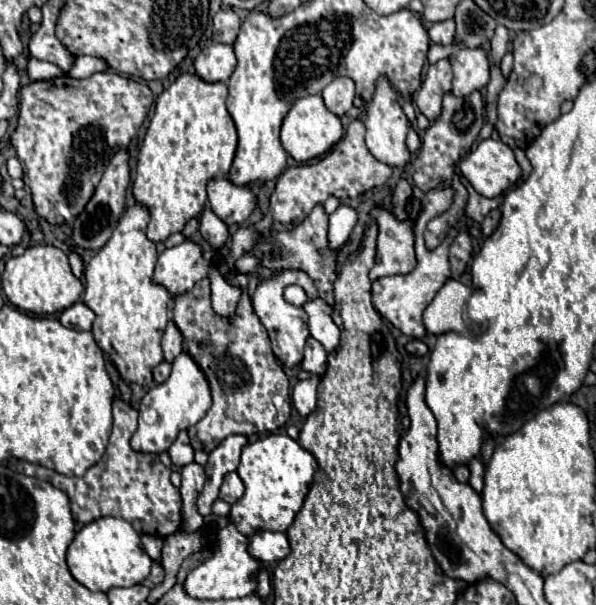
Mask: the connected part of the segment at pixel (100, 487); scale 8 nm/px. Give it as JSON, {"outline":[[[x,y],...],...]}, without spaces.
{"outline":[[[119,397],[113,401],[113,433],[109,445],[99,463],[95,463],[85,477],[67,477],[55,471],[49,471],[47,479],[57,489],[63,489],[71,501],[73,519],[87,525],[99,517],[119,517],[133,525],[141,535],[159,535],[167,537],[175,533],[181,525],[181,495],[173,487],[169,475],[171,469],[159,461],[159,455],[135,453],[129,445],[133,431],[137,429],[137,411],[123,403]]]}

